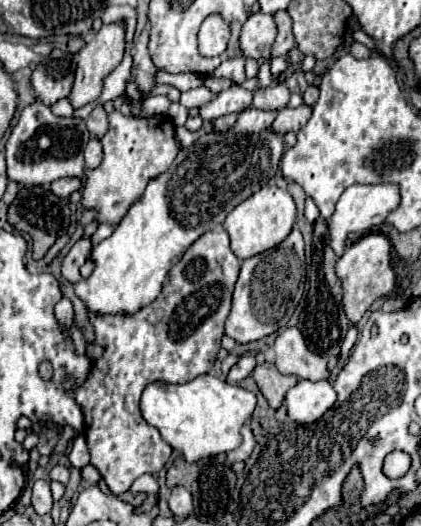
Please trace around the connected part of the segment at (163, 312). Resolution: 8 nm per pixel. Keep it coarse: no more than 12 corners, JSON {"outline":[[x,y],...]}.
{"outline":[[223,226],[133,318],[91,318],[103,354],[75,390],[113,494],[171,446],[153,382],[213,368],[239,260]]}

